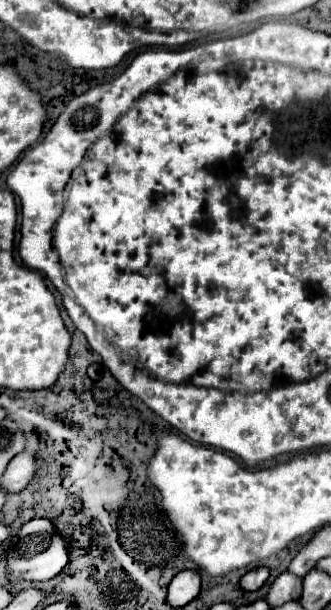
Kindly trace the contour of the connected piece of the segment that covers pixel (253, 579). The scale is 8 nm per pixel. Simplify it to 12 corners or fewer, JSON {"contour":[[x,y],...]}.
{"contour":[[267,568],[249,570],[241,578],[243,592],[255,592],[269,578]]}

